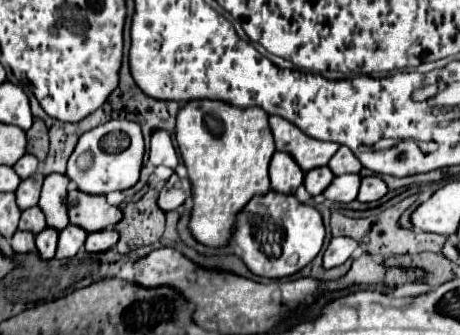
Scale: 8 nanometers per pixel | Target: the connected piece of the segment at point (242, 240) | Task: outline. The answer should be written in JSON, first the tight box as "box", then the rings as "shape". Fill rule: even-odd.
{"box":[234,192,324,278],"shape":[[[268,192],[266,196],[254,196],[252,202],[238,214],[234,244],[244,250],[244,264],[248,270],[262,278],[286,278],[300,272],[320,252],[324,242],[322,216],[314,206],[300,204],[296,196]]]}

